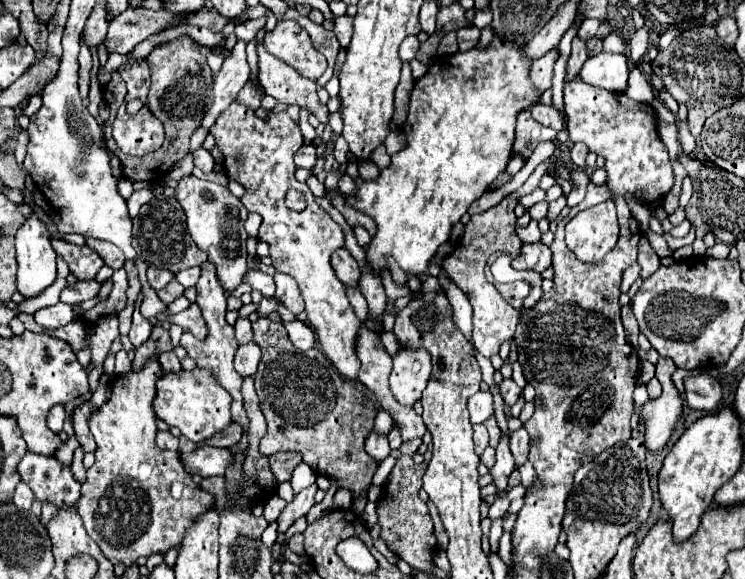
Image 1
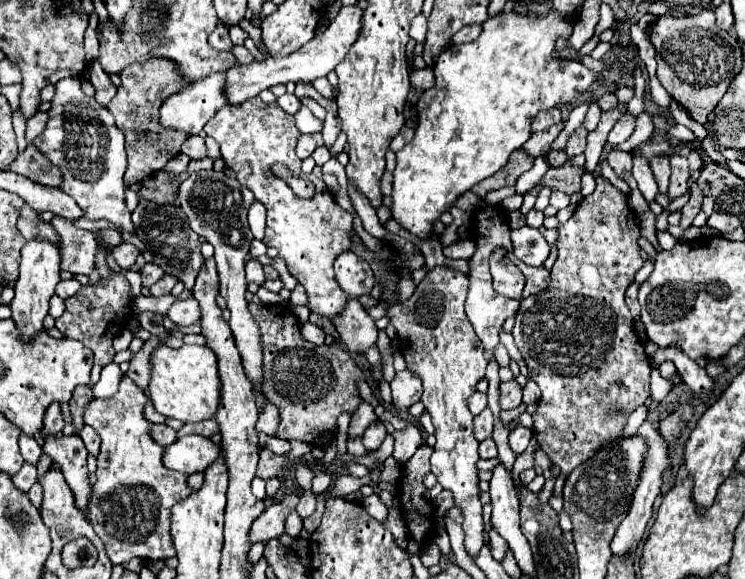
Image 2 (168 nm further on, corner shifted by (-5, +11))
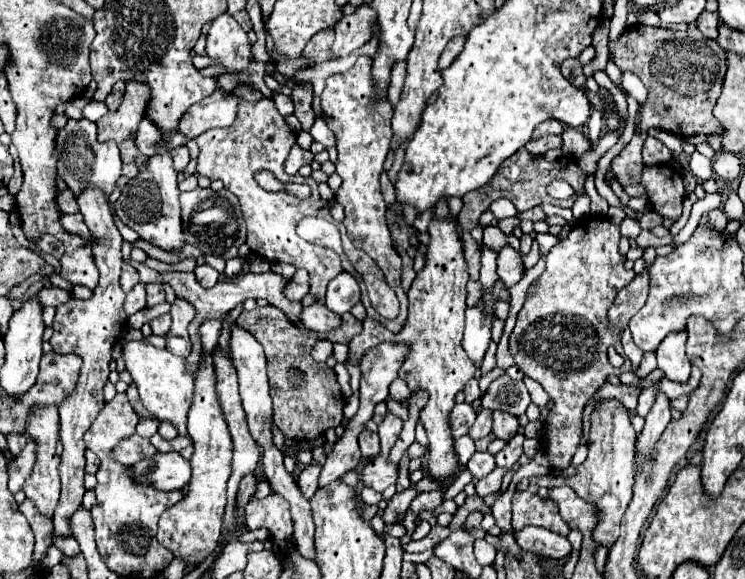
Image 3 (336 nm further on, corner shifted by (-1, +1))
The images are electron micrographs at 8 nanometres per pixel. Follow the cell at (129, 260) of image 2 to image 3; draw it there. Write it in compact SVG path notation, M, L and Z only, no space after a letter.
M123 264L123 272L121 272L121 288L123 288L125 292L129 292L137 282L139 282L137 270L133 270L133 266L129 266L129 264Z

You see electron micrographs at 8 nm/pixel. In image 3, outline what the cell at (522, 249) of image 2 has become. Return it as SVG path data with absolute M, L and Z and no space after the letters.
M503 246L497 258L497 274L507 284L513 286L525 276L525 264L521 250L515 250L513 246Z

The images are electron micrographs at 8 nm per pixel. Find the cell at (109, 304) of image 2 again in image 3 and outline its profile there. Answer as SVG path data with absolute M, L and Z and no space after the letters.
M87 186L83 194L77 198L79 212L85 218L85 224L89 232L93 234L93 260L99 270L99 284L93 290L93 296L89 300L78 300L71 298L67 304L57 308L55 322L53 322L53 336L51 336L51 346L53 352L57 354L79 354L83 358L83 368L81 376L77 382L77 390L59 406L59 416L61 416L61 442L63 442L63 454L61 454L61 500L55 508L53 524L55 524L55 534L59 536L69 536L69 518L71 514L81 506L81 498L85 494L83 488L83 474L85 474L85 444L83 444L83 434L89 430L93 420L97 418L101 406L105 404L103 400L103 386L109 376L109 362L111 362L111 350L115 346L115 340L121 336L121 332L127 328L127 316L123 310L125 302L125 292L119 286L119 274L121 274L121 264L123 264L123 254L121 254L121 244L123 238L113 222L109 202L105 194L95 188Z

